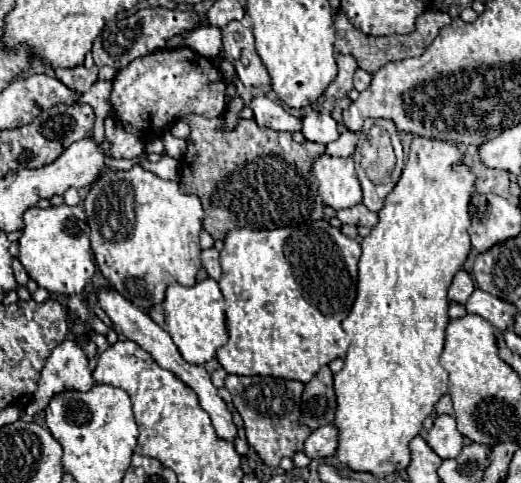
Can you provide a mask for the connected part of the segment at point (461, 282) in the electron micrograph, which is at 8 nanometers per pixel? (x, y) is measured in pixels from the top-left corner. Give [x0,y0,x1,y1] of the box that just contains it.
[448,270,474,304]

